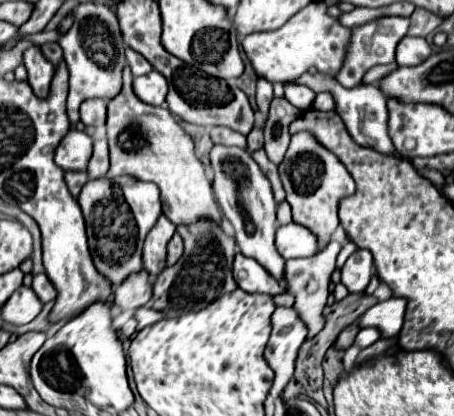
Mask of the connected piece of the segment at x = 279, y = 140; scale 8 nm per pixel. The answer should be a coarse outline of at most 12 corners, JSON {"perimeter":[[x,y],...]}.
{"perimeter":[[285,98],[271,102],[263,126],[265,152],[281,164],[289,148],[289,124],[301,112]]}

